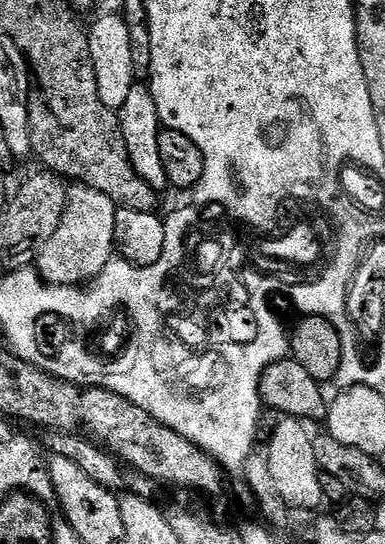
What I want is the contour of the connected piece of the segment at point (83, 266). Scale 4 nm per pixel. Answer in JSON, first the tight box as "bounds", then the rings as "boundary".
{"bounds":[34,183,117,286],"boundary":[[[79,183],[68,189],[65,210],[54,235],[37,255],[34,265],[41,279],[50,285],[83,286],[92,282],[114,257],[117,206],[102,191]]]}

